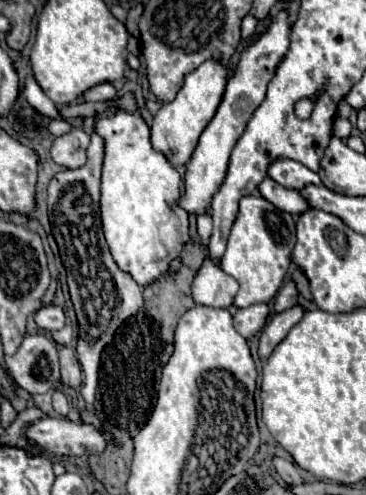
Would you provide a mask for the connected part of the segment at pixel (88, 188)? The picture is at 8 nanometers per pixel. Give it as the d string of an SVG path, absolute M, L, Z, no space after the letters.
M93 132L91 144L87 148L87 164L77 170L57 172L49 182L49 220L51 230L59 246L59 254L63 266L67 270L69 294L79 320L79 344L77 358L85 374L85 382L81 386L81 398L85 408L97 412L95 392L97 392L97 370L103 348L111 342L115 330L133 314L139 312L143 304L143 290L135 284L135 280L119 270L107 242L103 238L101 220L99 220L99 182L101 182L101 166L103 166L103 138Z

